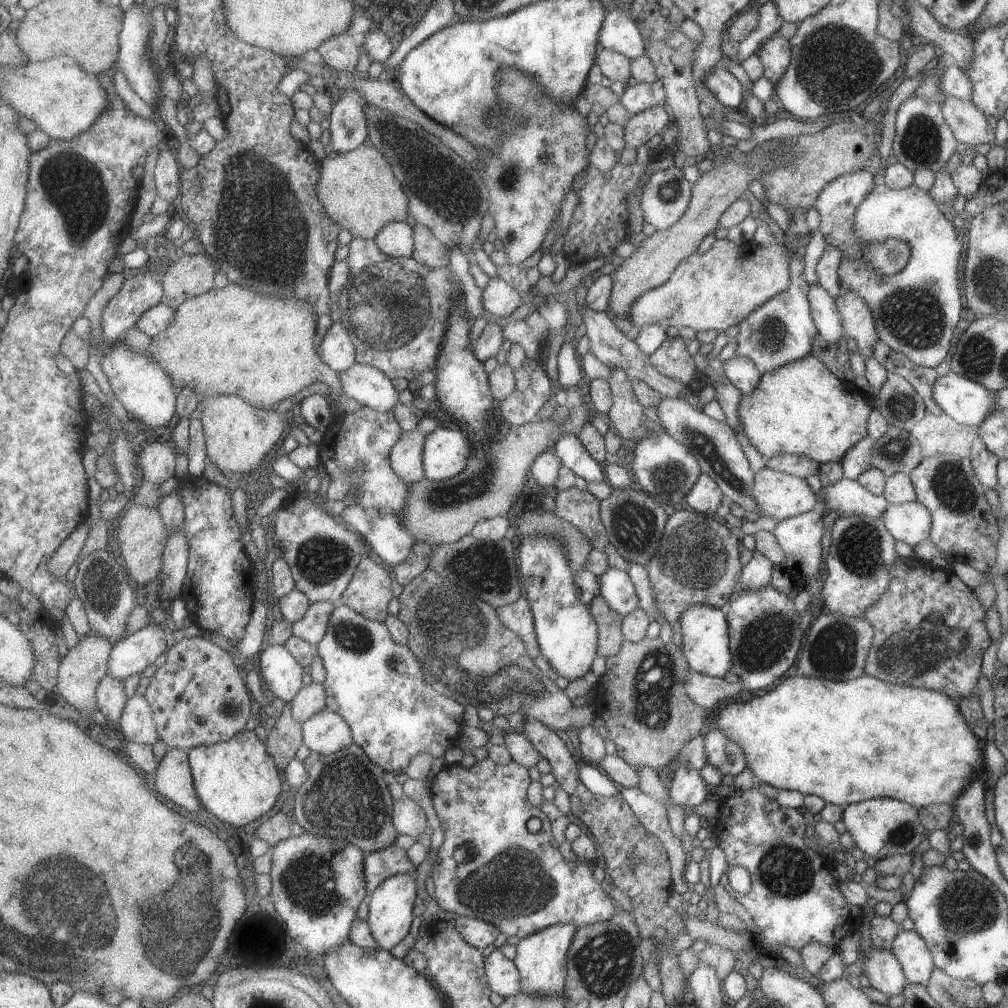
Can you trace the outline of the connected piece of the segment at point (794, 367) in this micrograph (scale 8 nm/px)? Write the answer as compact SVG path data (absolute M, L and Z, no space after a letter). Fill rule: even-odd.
M803 356L773 372L761 375L751 394L743 394L737 406L737 416L743 433L764 460L779 454L807 456L818 464L842 462L843 454L867 437L867 416L873 409L867 395L852 382L838 380L815 356Z

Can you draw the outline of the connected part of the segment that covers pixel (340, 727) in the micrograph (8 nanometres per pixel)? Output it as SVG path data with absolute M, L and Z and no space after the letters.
M329 708L317 712L303 726L304 744L319 754L333 755L354 744L352 729L340 713Z

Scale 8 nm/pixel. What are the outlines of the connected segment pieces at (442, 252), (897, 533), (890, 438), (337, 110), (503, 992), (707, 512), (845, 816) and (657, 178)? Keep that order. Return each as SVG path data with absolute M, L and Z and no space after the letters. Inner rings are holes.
M417 223L415 232L415 254L413 259L433 269L441 269L450 266L451 250L433 234L433 232Z
M919 502L887 503L880 520L895 541L901 541L911 548L929 541L931 512Z
M889 425L887 432L871 444L871 467L883 472L886 478L893 474L909 475L921 461L919 442L909 432Z
M342 90L339 101L334 104L334 110L329 117L333 154L356 150L370 140L367 126L369 122L363 106L367 103L357 90Z
M499 948L486 958L487 981L491 989L503 998L510 998L521 991L521 972L514 960L509 960Z
M700 473L691 490L683 496L681 506L688 506L703 516L713 516L722 499L724 497L718 485L704 473Z
M875 798L849 804L841 814L841 822L853 838L856 847L866 858L873 857L875 861L889 856L911 854L929 834L919 822L917 808L891 798Z
M679 168L651 174L641 189L639 202L647 228L662 231L675 224L687 209L691 188Z

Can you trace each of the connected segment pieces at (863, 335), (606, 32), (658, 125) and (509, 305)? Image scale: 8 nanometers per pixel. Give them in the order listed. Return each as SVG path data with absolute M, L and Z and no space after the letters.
M840 288L834 302L846 338L855 341L861 358L867 360L867 356L873 356L873 344L879 341L869 306L855 292L848 289L843 292L843 288Z
M617 5L605 14L605 21L601 24L600 35L597 42L606 50L619 52L627 58L637 58L645 55L645 46L635 22L628 13L625 14Z
M653 106L642 112L630 115L623 127L625 148L637 149L657 133L661 133L671 116L665 106Z
M499 276L491 277L483 292L483 304L490 314L507 318L511 316L519 306L523 306L521 294L509 286Z

